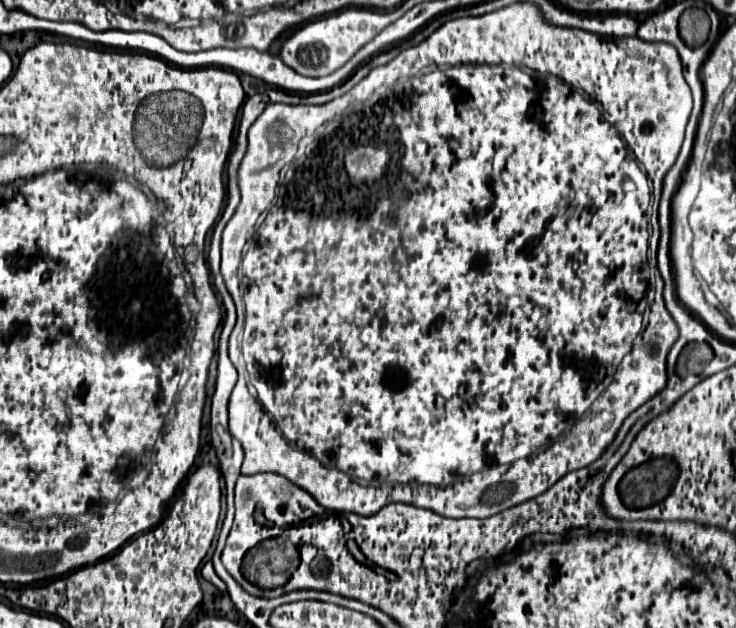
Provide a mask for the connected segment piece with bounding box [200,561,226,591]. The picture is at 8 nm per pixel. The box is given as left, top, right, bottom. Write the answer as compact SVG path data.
M206 561L204 563L204 567L202 567L202 577L206 579L206 581L210 581L210 583L214 583L220 591L226 591L226 585L224 585L224 581L216 575L216 571L214 571L214 567L212 567L212 561Z

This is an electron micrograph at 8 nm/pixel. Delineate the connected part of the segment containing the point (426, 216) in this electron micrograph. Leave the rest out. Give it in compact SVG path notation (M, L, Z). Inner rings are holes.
M514 3L514 5L508 5L508 7L498 9L494 13L486 13L482 17L452 19L452 21L444 23L440 29L436 29L420 45L402 51L388 65L372 69L370 75L362 83L358 83L350 93L346 93L346 95L342 95L342 97L322 105L268 103L264 113L250 127L248 153L246 153L242 165L240 165L240 171L238 171L238 183L240 183L242 201L240 201L234 217L230 219L230 223L226 225L226 229L222 233L222 275L224 275L226 287L228 287L230 295L232 295L237 313L236 324L230 335L228 346L229 357L238 372L238 380L232 395L230 395L228 429L230 429L232 437L236 437L242 443L242 447L244 447L242 475L254 475L254 473L264 473L264 471L272 471L272 473L284 475L286 479L290 479L298 487L306 489L322 507L334 509L334 511L350 511L350 513L358 513L358 515L374 515L384 505L402 501L402 503L410 503L410 505L416 505L416 507L430 509L430 511L434 511L434 513L438 513L442 517L454 517L454 519L476 517L476 519L486 519L486 517L492 517L492 515L504 511L504 509L510 509L514 505L520 505L524 501L530 501L530 499L542 495L546 489L550 489L566 473L582 469L582 467L588 467L590 463L594 463L608 449L608 445L614 441L614 437L616 437L620 425L624 423L624 419L632 411L636 411L640 405L644 405L648 399L652 399L654 393L660 393L666 387L666 379L668 379L666 377L666 357L670 353L670 347L678 339L678 327L676 327L674 319L670 317L670 313L666 311L664 299L662 299L660 293L658 293L658 297L652 303L650 321L648 321L648 327L642 333L642 345L634 345L632 347L632 341L642 331L642 313L646 309L646 291L648 291L648 279L650 279L648 268L651 270L654 268L649 264L648 260L649 237L652 233L650 225L650 218L653 213L652 183L654 183L654 189L658 189L662 185L662 181L664 181L664 175L674 165L674 159L678 157L678 151L682 147L684 129L686 129L686 123L688 123L688 117L690 117L690 111L692 111L692 95L690 95L690 87L688 87L688 83L684 81L684 75L682 75L682 65L680 65L680 59L678 59L678 51L674 51L674 47L670 47L666 43L648 43L648 41L642 41L638 37L600 37L600 35L582 31L582 29L568 29L568 27L560 29L560 27L554 27L554 25L546 23L536 9L538 7L532 7L532 3ZM432 65L434 67L446 67L446 71L434 69L432 73L422 75L422 71L426 67L432 67ZM402 75L414 75L414 79L402 79L402 83L396 83ZM578 89L582 89L586 95L590 95L594 101L598 101L602 105L604 117L600 113L600 107L594 101L586 99ZM610 125L614 125L618 129L618 133L624 137L624 141L628 143L628 147L634 151L634 154L632 154L632 151L628 151L629 149L624 145L622 137L616 135L616 129L610 127ZM635 159L638 159L644 165L646 174L640 169ZM352 161L358 163L358 169L362 169L360 171L362 175L354 175L354 171L350 171L350 163ZM281 172L285 174L287 172L288 175L284 179L284 185L280 185L280 195L278 195L276 185L278 185L278 173L281 174Z

